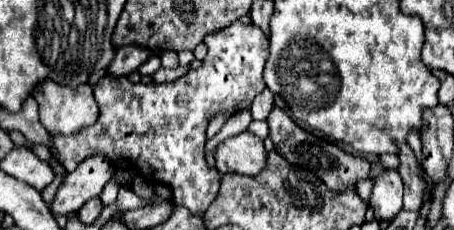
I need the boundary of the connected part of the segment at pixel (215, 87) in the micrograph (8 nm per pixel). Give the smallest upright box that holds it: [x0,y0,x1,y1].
[50,22,268,214]

